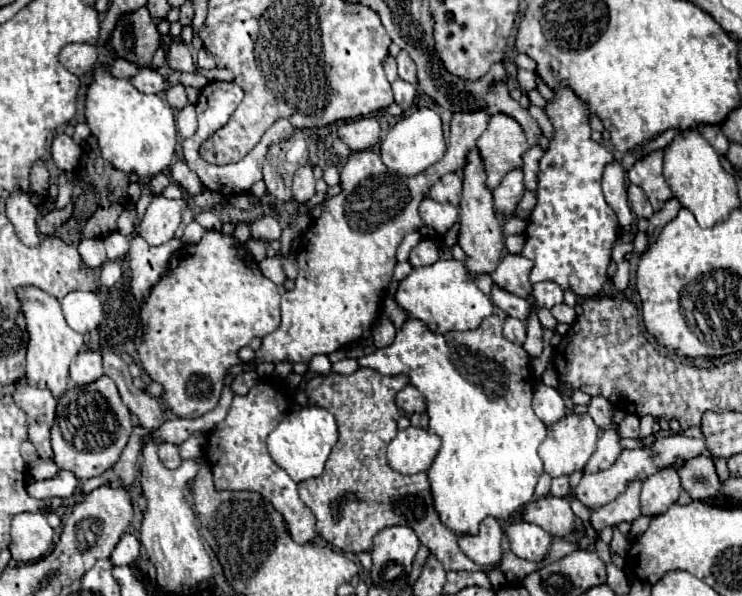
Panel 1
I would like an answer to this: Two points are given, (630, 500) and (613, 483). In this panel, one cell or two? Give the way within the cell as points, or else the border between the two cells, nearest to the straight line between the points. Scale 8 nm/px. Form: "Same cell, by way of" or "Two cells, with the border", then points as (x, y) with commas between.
Two cells, with the border (591, 511), (598, 510), (598, 508), (618, 498), (620, 494), (626, 491), (629, 483), (636, 480), (643, 481)

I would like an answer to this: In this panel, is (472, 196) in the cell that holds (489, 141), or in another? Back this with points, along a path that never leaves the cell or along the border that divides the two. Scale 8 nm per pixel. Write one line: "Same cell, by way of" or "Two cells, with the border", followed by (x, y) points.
Two cells, with the border (475, 149), (477, 149), (478, 154), (480, 155), (480, 158), (483, 162), (484, 172), (486, 173), (486, 186), (490, 188), (490, 190), (492, 191)

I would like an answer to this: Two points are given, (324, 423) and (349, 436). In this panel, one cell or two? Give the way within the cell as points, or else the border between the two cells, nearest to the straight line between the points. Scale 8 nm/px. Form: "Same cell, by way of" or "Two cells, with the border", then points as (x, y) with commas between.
Two cells, with the border (297, 483), (317, 478), (322, 474), (339, 436), (336, 419), (331, 412), (328, 412), (326, 408), (321, 406), (307, 405)

